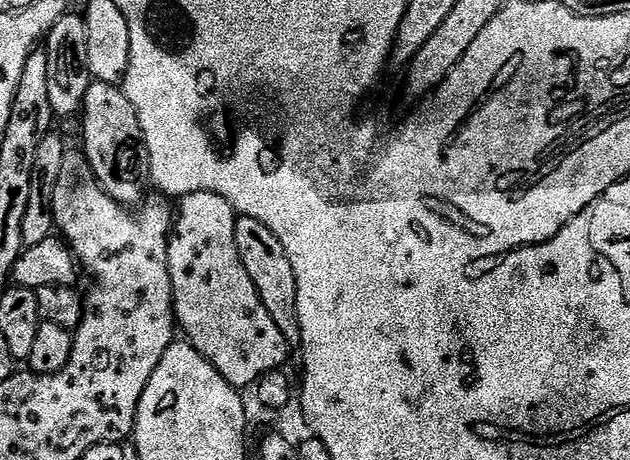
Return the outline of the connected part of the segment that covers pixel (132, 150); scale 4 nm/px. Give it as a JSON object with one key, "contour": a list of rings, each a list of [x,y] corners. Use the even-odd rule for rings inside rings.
{"contour":[[[96,80],[89,86],[83,99],[82,116],[81,151],[89,162],[95,181],[118,204],[142,204],[151,184],[151,163],[137,110],[133,110],[133,102],[129,102],[119,84],[106,84]]]}

